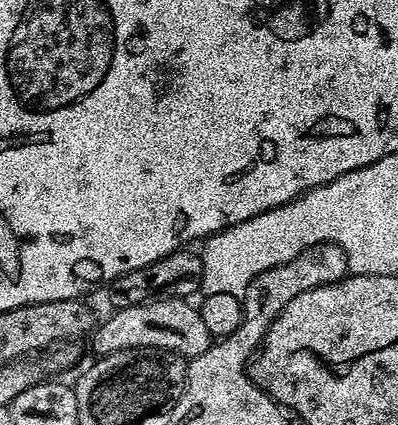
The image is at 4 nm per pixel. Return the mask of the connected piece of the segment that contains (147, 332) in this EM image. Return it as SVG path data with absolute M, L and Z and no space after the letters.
M161 297L152 299L145 303L137 303L133 307L114 310L110 315L98 322L97 328L90 334L91 345L96 349L96 354L116 353L126 349L160 349L166 353L177 353L184 359L190 359L209 351L213 343L213 338L209 327L201 323L201 315L194 304L190 305L190 300L183 297Z

